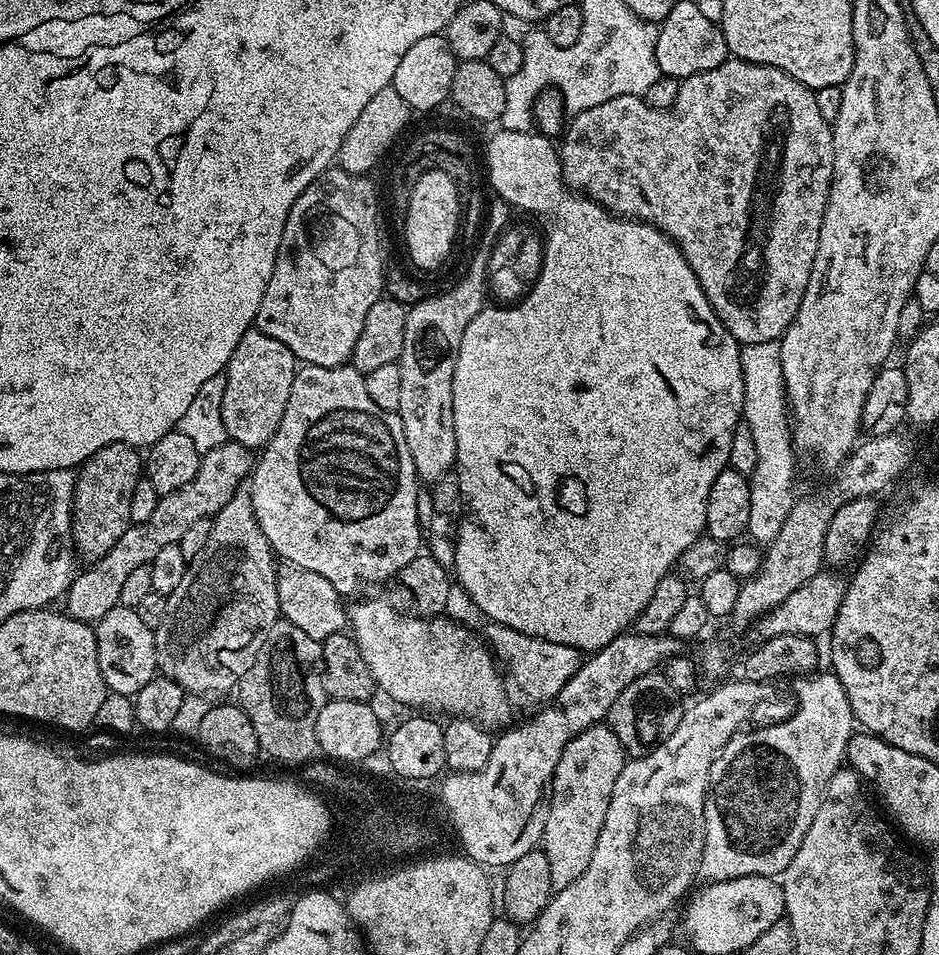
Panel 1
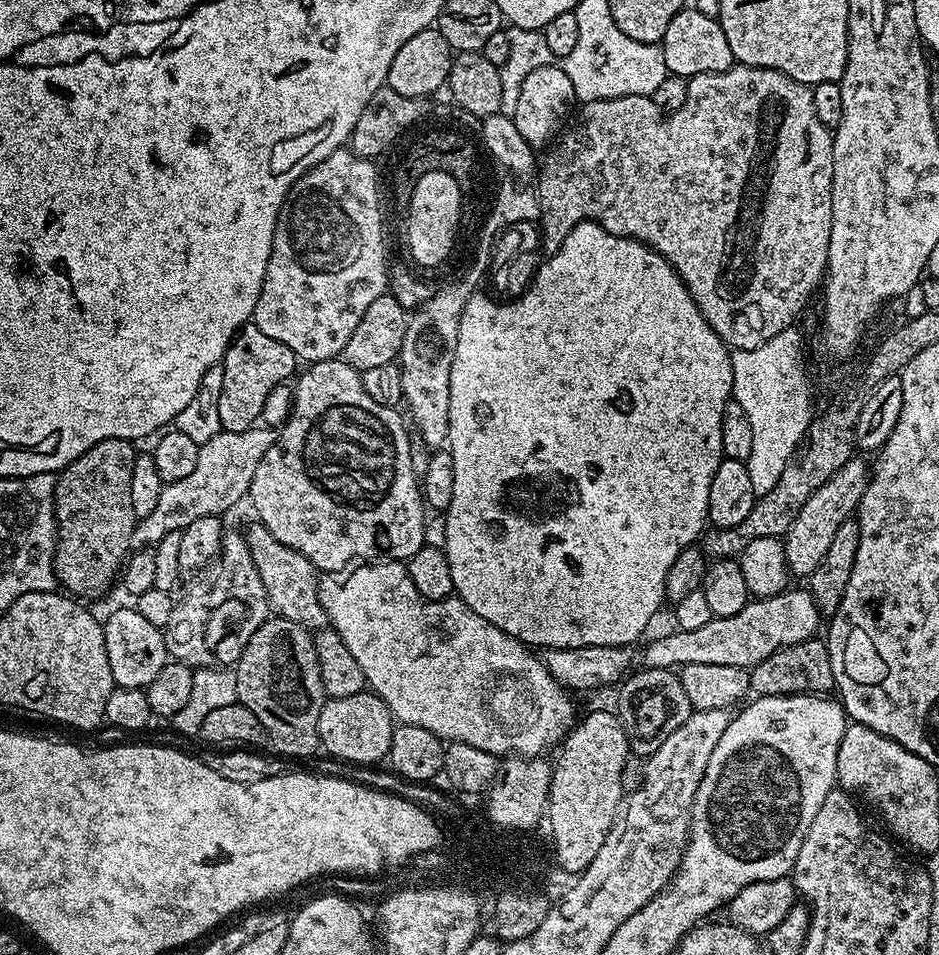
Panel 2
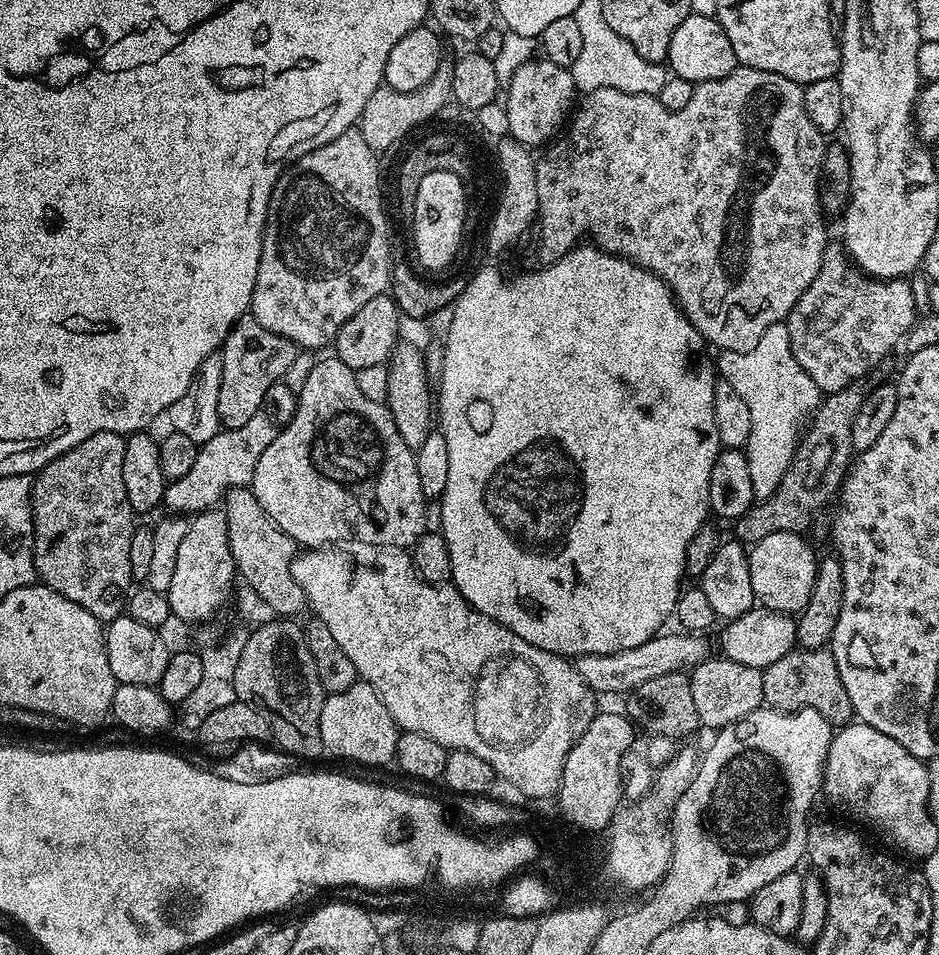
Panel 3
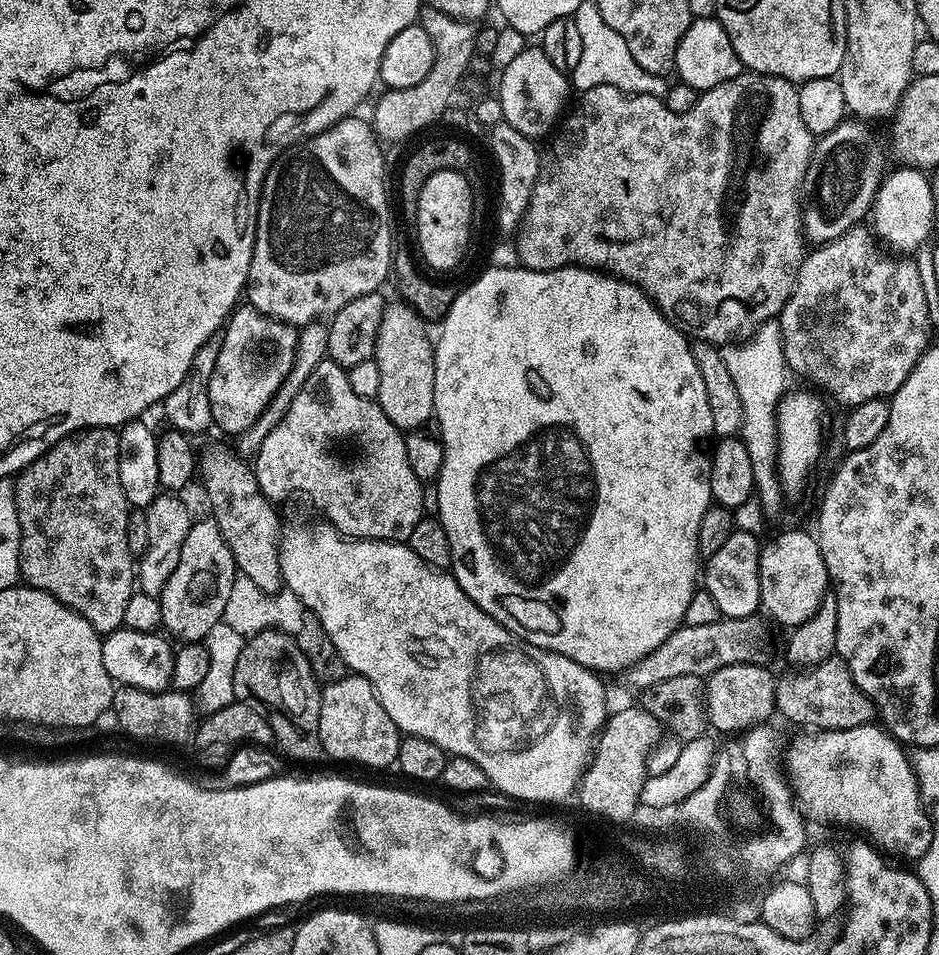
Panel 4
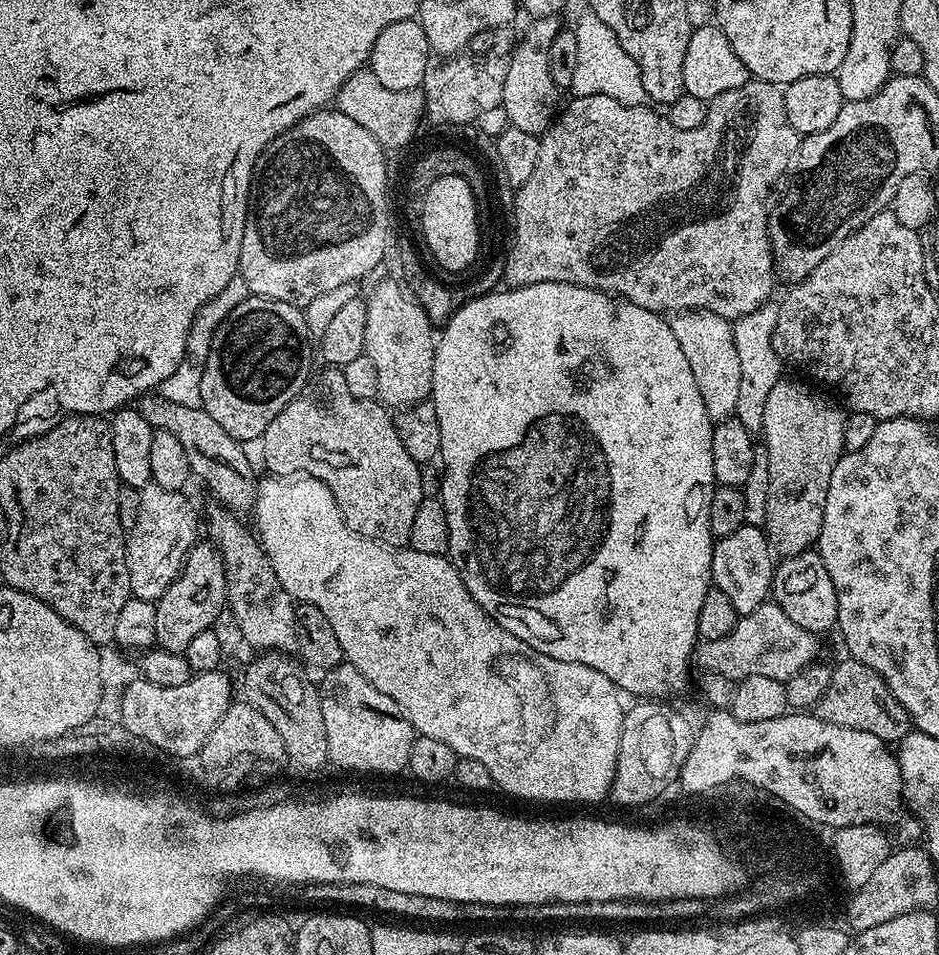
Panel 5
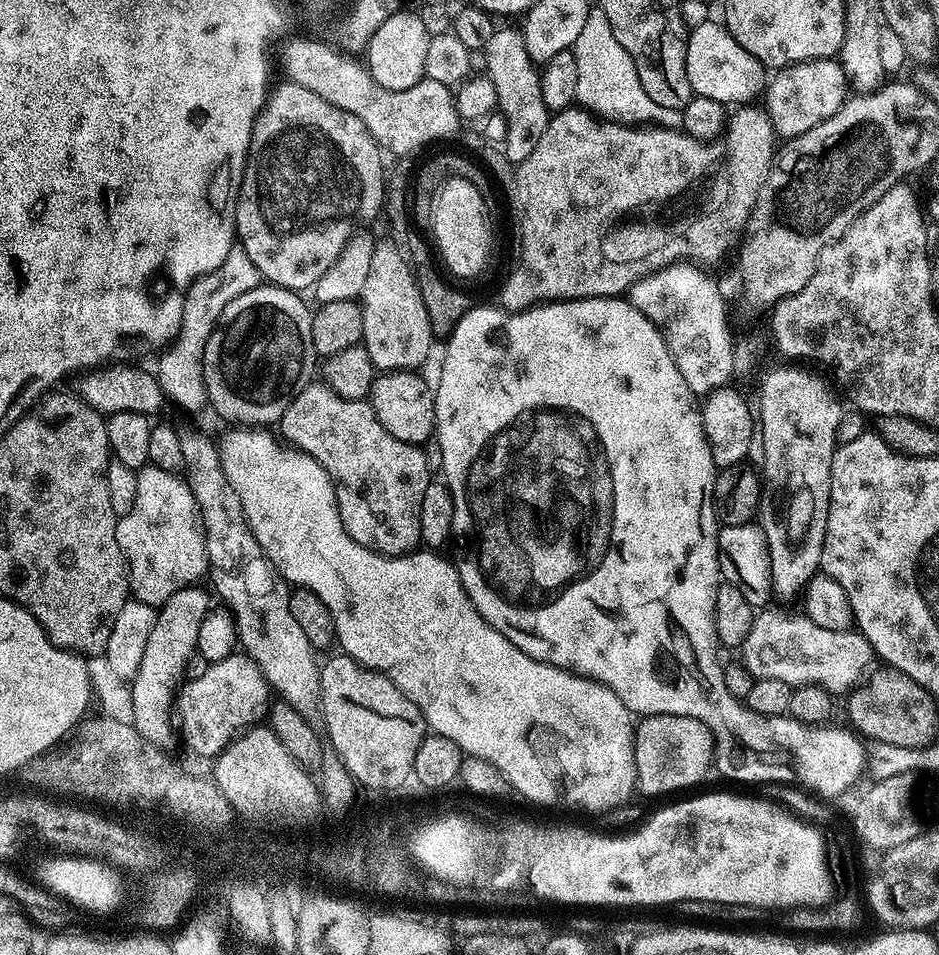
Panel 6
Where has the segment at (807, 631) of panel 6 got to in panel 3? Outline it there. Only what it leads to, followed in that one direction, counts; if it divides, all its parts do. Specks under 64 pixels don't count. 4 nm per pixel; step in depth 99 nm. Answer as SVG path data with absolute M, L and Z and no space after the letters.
M675 630L669 636L657 634L652 639L642 642L642 646L634 646L630 650L622 650L614 654L586 654L577 656L574 667L577 674L586 682L593 693L621 692L627 694L634 691L642 682L650 682L650 678L658 678L658 674L667 672L683 672L696 668L709 659L708 636L699 632Z

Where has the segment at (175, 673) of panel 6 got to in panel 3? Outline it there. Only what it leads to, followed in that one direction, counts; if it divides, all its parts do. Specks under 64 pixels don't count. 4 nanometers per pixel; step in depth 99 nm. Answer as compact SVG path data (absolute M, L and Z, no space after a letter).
M219 507L195 513L188 520L186 538L182 538L174 566L174 578L170 578L166 593L173 617L188 624L200 624L210 619L223 606L232 588L232 579L235 581L237 576L234 554L230 554L226 514Z

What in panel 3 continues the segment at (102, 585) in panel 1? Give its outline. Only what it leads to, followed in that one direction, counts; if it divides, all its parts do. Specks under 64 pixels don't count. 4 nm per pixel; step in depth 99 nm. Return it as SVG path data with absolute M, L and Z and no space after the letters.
M267 414L250 418L237 428L224 428L210 442L199 445L194 458L194 466L182 478L171 481L164 490L163 507L172 514L195 514L207 512L217 507L232 488L251 485L254 470L258 466L258 458L274 442L278 431Z

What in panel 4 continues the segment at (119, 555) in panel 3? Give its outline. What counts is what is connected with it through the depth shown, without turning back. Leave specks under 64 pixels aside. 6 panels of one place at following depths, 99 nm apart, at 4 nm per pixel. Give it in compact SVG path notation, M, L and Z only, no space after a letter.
M81 428L78 432L72 432L66 438L62 438L53 448L47 448L32 464L26 465L15 477L16 485L16 509L18 510L18 522L20 523L20 574L23 583L30 588L40 588L49 592L58 602L62 602L70 610L74 610L94 630L101 634L117 632L124 623L126 614L126 602L130 602L134 591L134 585L138 580L138 572L134 567L134 557L130 546L126 542L126 522L130 505L126 494L122 494L122 481L118 479L118 435L111 428Z

